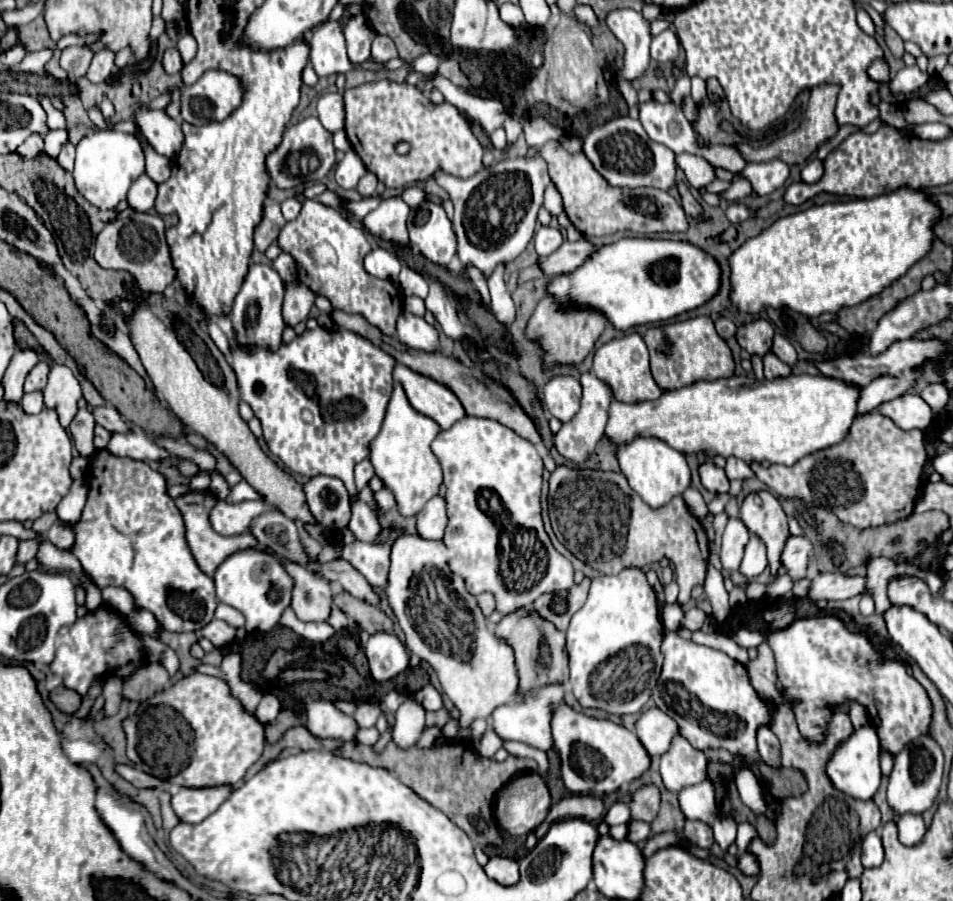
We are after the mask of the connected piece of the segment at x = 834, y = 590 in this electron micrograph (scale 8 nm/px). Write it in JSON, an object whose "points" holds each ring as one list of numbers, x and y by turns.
{"points":[[818,573,808,587,806,599,816,601,832,601,832,599,848,599,858,593,866,593,866,579,850,577,842,573]]}

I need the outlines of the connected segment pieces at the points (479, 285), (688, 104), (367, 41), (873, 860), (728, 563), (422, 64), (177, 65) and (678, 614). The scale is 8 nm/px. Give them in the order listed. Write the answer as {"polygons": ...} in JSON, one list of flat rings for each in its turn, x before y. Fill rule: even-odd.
{"polygons":[[[475,267,466,268,465,274,470,278,474,288,480,294,483,306,489,309,490,294,487,279,484,279,482,273,480,273]],[[686,97,681,103,681,109,685,117,693,124,698,118,698,108,691,97]],[[364,15,352,17,344,27,344,37,346,37,350,63,352,65,364,63,370,57,370,45,372,45,372,39,376,37,376,31,372,29,370,21]],[[868,833,862,839,862,865,868,867,878,867,882,865,884,859,884,849,882,849,882,841,876,833]],[[740,519,728,521,724,535,722,535,722,549,720,549,720,559,722,559,724,571,736,571,740,567,748,537,750,537,750,533]],[[428,52,408,62,408,64,411,65,413,70,417,73,430,74,437,71,440,60,441,58,438,55]],[[176,47,166,49,162,63,164,63,166,73,180,73,180,71,182,71,182,67,184,67,182,57,180,57,180,53,178,53,178,49,176,49]],[[666,605,664,609,664,625,668,631,674,631,682,619,682,609,678,605]]]}

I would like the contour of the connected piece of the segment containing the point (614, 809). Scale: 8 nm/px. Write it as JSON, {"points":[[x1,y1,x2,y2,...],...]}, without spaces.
{"points":[[614,803,614,805,608,809,604,821,606,821,608,825,628,823,628,821,630,821,630,809,628,809,628,805,626,805,626,803]]}

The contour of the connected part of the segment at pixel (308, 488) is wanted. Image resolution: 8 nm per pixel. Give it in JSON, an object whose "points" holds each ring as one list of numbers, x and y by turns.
{"points":[[312,477,304,483,308,507,326,529,344,529,350,521,348,491,336,477]]}

